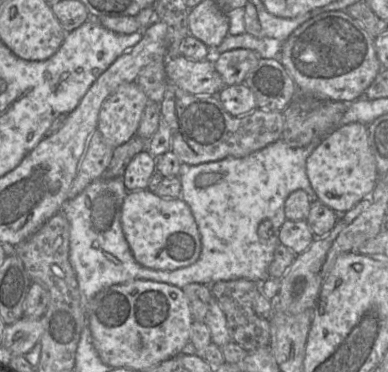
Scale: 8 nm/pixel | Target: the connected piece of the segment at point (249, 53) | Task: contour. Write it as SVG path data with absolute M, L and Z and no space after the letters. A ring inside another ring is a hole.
M233 49L212 57L224 86L243 83L261 58L255 51L249 49Z

